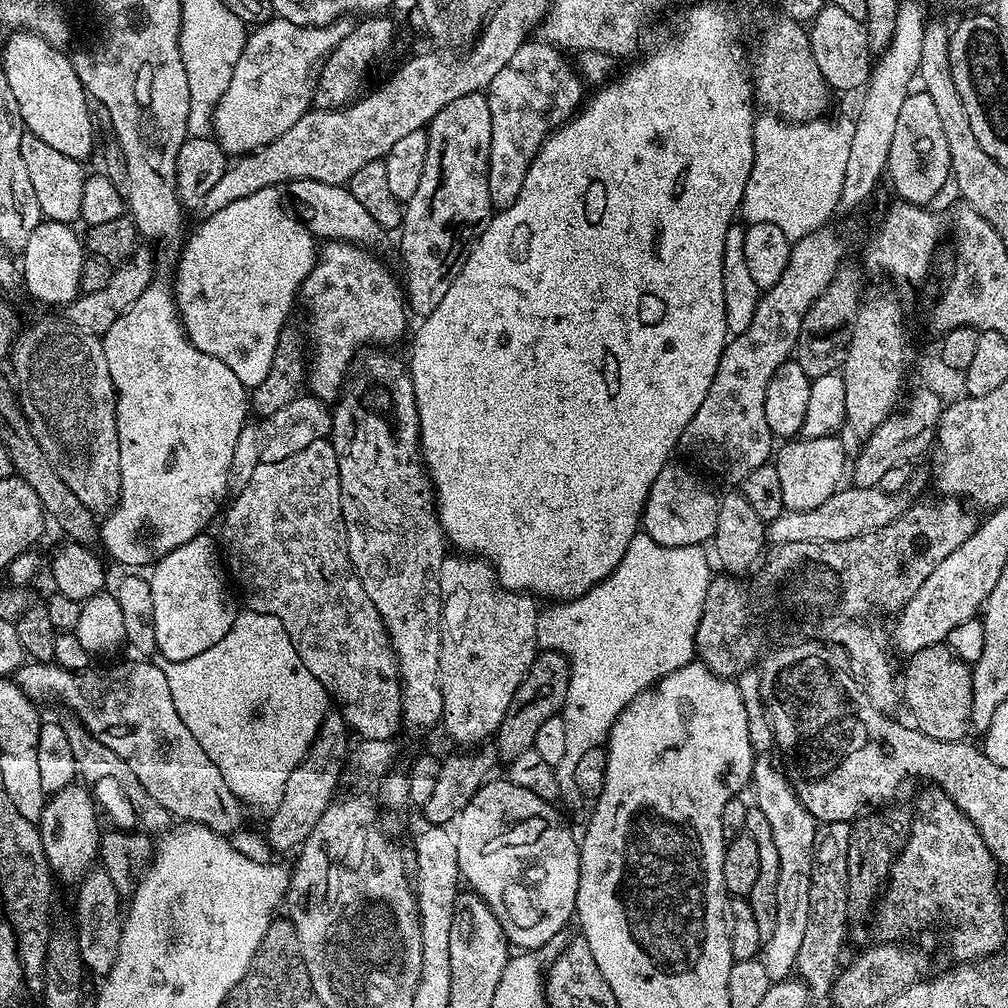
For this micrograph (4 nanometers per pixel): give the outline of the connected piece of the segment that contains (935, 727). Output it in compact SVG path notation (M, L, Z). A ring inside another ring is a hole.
M947 643L935 644L907 657L908 665L904 668L904 682L902 678L902 700L908 703L912 711L915 727L925 736L935 740L963 741L964 735L969 735L970 702L972 701L972 669L963 660L956 657L948 648Z

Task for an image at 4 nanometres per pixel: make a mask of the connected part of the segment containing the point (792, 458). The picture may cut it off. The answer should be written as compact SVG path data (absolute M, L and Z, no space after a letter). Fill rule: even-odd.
M836 436L818 439L799 437L785 441L785 445L775 451L773 464L778 473L779 490L787 511L814 509L839 489L846 462L844 446L839 440Z

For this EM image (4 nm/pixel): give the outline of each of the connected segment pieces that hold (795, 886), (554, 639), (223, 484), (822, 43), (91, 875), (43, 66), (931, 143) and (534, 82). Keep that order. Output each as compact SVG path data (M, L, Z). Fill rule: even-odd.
M760 754L752 766L751 791L756 791L755 807L766 814L770 830L774 833L774 846L778 849L778 915L774 934L765 940L758 959L766 970L769 982L787 980L796 971L798 946L806 934L806 922L810 918L810 882L812 881L812 851L816 845L818 822L806 810L798 798L784 769L773 757Z
M637 534L636 537L632 539L630 542L630 546L626 550L626 554L622 558L622 562L618 562L618 566L615 570L613 570L612 575L607 576L604 581L602 581L601 584L596 584L590 591L588 591L586 594L582 594L578 598L574 598L573 600L562 600L559 602L552 602L549 603L547 606L548 608L541 607L539 611L537 611L536 614L536 642L537 645L541 649L550 651L550 652L561 652L565 658L568 659L568 665L570 666L570 686L566 690L566 702L564 703L563 709L562 709L562 715L564 717L564 721L566 722L566 758L564 759L564 763L562 765L562 772L565 777L570 778L574 774L574 765L579 762L580 759L582 759L582 754L586 754L586 750L590 750L591 748L599 748L601 745L605 743L608 739L608 731L612 729L612 723L616 720L617 716L620 715L620 712L622 711L625 706L627 706L632 699L635 698L638 694L642 694L643 692L647 692L649 688L653 687L655 685L657 680L660 680L663 676L666 674L670 674L674 670L678 670L682 666L686 666L687 664L693 663L694 657L697 655L696 651L696 631L698 630L700 626L700 619L702 618L702 614L704 613L704 603L706 602L706 594L707 594L707 588L710 586L713 577L714 577L714 571L712 571L712 564L713 561L710 559L708 561L708 556L706 553L704 553L705 549L701 547L699 544L694 545L660 545L658 542L654 540L654 538L648 536L647 534Z
M159 282L149 284L147 295L150 299L147 302L135 304L110 330L106 330L102 337L104 349L106 350L106 366L110 366L110 378L116 387L116 429L118 430L118 442L120 443L120 465L122 466L122 490L120 491L120 501L115 508L103 517L98 528L98 540L106 551L112 555L111 559L117 564L123 564L127 569L140 570L143 564L147 566L155 565L157 560L161 560L170 550L190 542L190 538L201 535L204 528L212 520L212 515L216 512L216 503L228 492L228 475L230 474L230 458L234 458L234 445L238 443L238 434L243 430L246 421L250 416L250 396L242 382L226 366L226 362L218 362L210 354L194 347L188 336L184 332L184 327L180 325L180 317L177 315L174 296L168 292Z
M825 3L822 10L810 22L810 39L814 62L818 62L818 70L822 70L822 78L829 89L840 92L852 92L863 89L869 82L874 63L874 53L868 45L868 29L865 21L850 18L846 10Z
M103 870L83 873L79 881L80 889L76 892L76 928L74 935L77 940L77 948L80 951L81 962L89 973L107 977L108 971L114 966L118 958L118 948L122 942L122 930L124 922L122 919L122 904L120 902L122 893L110 882L110 874Z
M16 30L11 35L4 44L2 67L10 81L10 91L18 101L25 129L46 142L46 146L66 154L66 158L87 161L92 152L94 121L90 97L84 91L71 59L61 49L32 32Z
M923 90L909 91L906 102L902 102L902 110L898 113L898 126L894 126L894 142L890 142L890 154L887 175L892 175L892 184L901 201L921 206L931 205L932 199L944 188L944 183L949 183L952 163L950 150L946 150L946 138L942 134L942 126L938 113L934 107L934 98Z
M541 39L529 41L514 53L514 58L494 74L494 82L486 89L488 105L490 106L490 126L492 137L490 138L490 158L488 159L488 185L490 186L490 202L493 209L503 210L518 198L522 190L522 182L526 178L526 170L534 162L534 158L544 146L544 141L552 135L556 129L567 124L578 109L585 103L585 81L579 71L574 67L573 61L568 61L557 45L545 44Z

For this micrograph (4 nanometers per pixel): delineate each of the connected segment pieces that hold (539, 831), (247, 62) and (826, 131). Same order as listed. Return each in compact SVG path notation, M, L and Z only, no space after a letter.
M507 778L496 779L489 779L488 783L481 786L478 794L474 794L474 798L470 798L466 810L462 810L462 814L454 822L454 835L456 845L458 846L460 875L463 883L471 891L475 892L477 896L482 897L490 906L490 910L494 910L494 914L502 926L504 937L508 939L509 945L515 946L520 950L540 948L546 942L550 941L550 938L565 931L566 925L564 923L568 919L571 921L576 915L576 895L578 894L578 878L580 877L580 846L578 836L577 833L572 833L564 825L563 818L552 809L555 807L549 801L538 798L538 794L530 794L530 790L522 790L522 786L514 786Z
M273 18L265 20L247 33L244 52L234 66L230 86L226 86L222 98L212 109L211 135L223 152L235 158L266 146L286 134L286 130L290 130L290 126L294 126L294 122L298 122L298 118L302 118L302 114L309 111L308 99L312 96L312 88L314 92L314 73L318 68L316 60L323 61L350 35L354 27L353 21L350 21L351 19L341 18L320 28L303 28L289 20Z
M760 114L754 126L754 166L742 194L739 215L745 216L748 224L770 222L788 236L789 241L800 240L806 234L825 227L832 212L839 206L843 179L846 175L846 160L850 157L850 132L846 127L831 124L828 118L789 122L771 114Z

